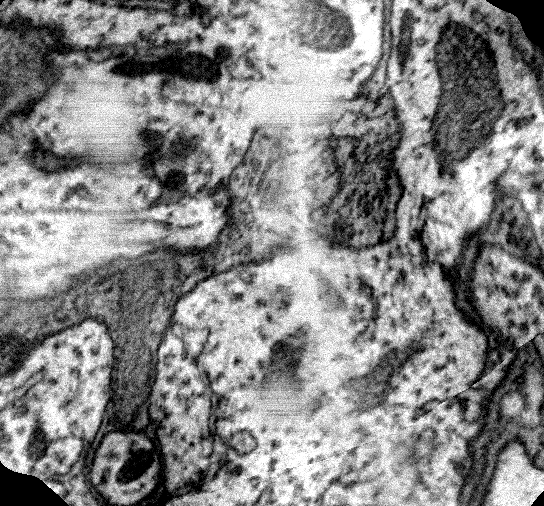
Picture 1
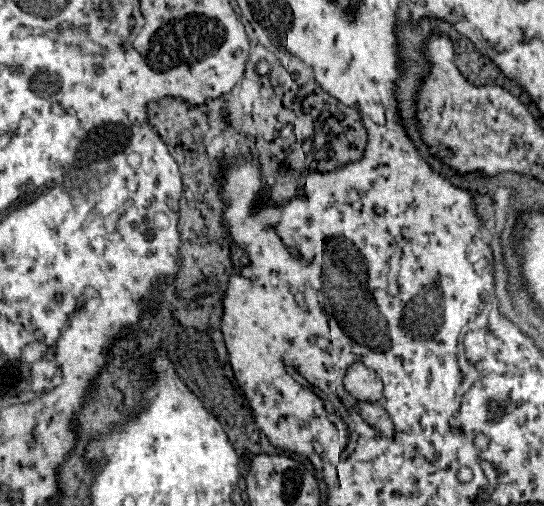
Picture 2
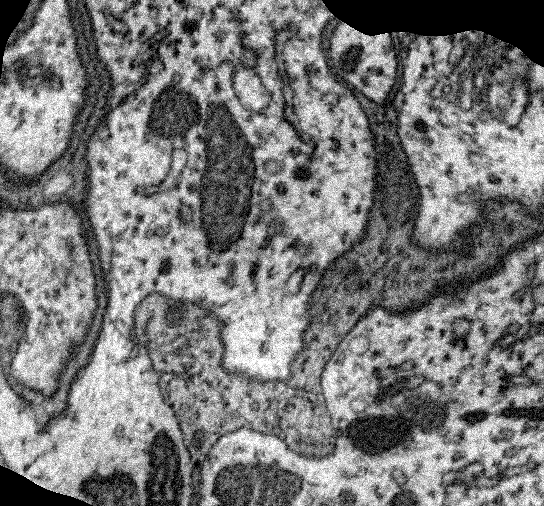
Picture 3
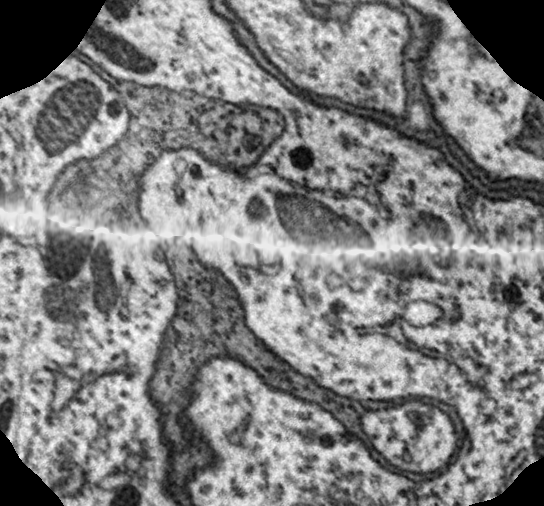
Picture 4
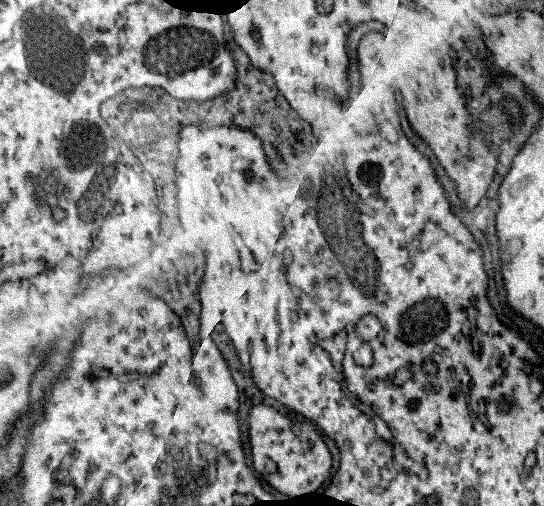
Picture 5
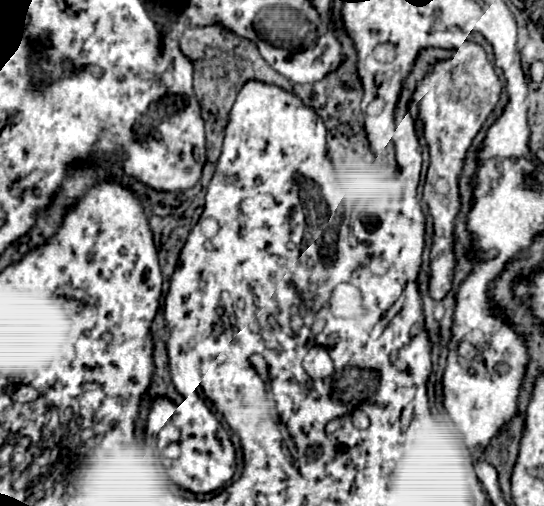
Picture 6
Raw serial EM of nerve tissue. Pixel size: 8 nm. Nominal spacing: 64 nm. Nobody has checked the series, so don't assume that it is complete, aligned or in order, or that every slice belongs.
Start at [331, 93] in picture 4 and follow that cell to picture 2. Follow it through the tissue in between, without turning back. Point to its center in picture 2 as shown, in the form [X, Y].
[471, 128]

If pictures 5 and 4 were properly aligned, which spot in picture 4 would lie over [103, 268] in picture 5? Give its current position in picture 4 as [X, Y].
[147, 333]

